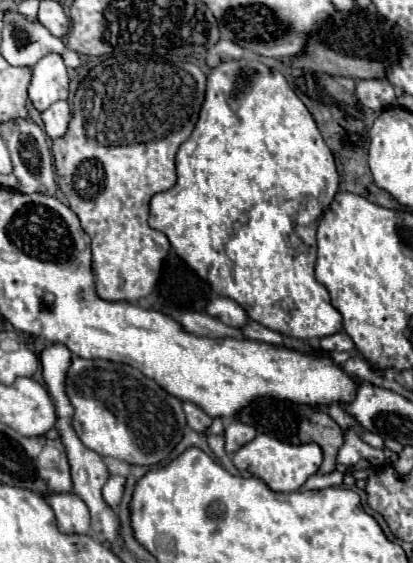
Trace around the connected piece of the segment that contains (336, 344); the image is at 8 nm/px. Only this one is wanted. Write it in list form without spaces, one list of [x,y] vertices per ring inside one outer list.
[[[340,331],[340,333],[334,333],[334,335],[320,339],[320,347],[324,351],[352,351],[354,341],[344,331]]]

